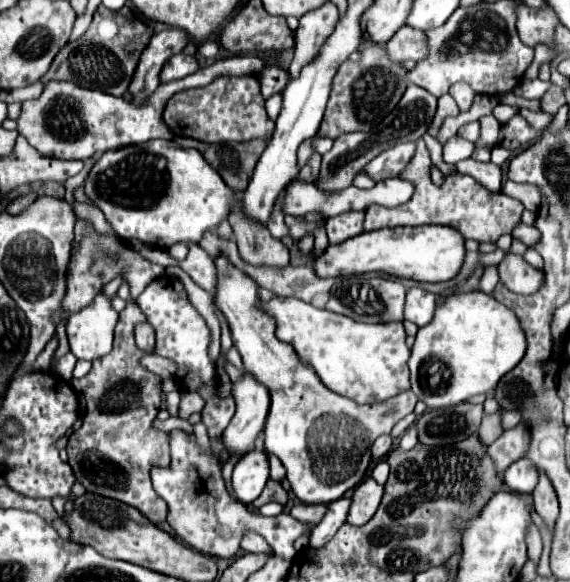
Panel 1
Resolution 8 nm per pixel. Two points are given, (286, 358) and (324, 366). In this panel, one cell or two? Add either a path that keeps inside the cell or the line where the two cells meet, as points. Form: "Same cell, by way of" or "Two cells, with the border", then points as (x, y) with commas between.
Two cells, with the border (265, 308), (272, 317), (275, 317), (277, 338), (281, 342), (290, 344), (297, 353), (299, 360), (303, 364), (310, 366), (329, 390), (363, 405)

